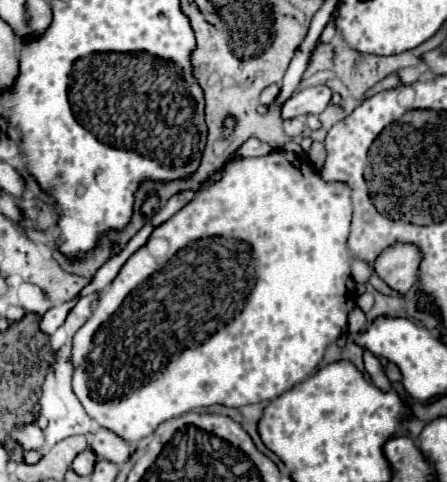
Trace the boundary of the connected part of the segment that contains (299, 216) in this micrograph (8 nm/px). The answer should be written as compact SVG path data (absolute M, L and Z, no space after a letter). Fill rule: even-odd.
M273 150L259 158L233 160L217 182L199 190L187 206L153 230L153 238L167 242L167 252L153 258L153 252L147 246L141 246L125 262L117 278L107 286L107 292L99 300L93 316L77 330L73 338L73 392L83 404L85 412L101 426L119 434L123 440L137 442L149 436L161 422L179 418L195 408L207 408L215 404L241 408L247 404L267 402L303 382L319 366L327 346L335 342L337 336L347 332L347 316L351 308L355 308L355 300L351 296L351 288L355 288L351 278L351 252L347 250L349 226L351 188L345 182L325 182L305 154L299 156L285 150Z

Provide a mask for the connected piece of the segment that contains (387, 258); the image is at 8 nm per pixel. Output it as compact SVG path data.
M395 242L377 256L373 268L393 290L407 294L419 280L419 264L421 252L415 244Z

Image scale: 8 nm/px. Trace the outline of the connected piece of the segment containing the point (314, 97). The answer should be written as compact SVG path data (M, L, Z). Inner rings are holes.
M327 86L305 88L305 90L293 94L281 106L281 118L289 120L289 118L305 116L305 114L321 114L329 102L331 102L331 90Z

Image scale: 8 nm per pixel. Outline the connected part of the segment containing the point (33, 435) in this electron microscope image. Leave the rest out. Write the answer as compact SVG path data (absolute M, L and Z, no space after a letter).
M27 424L13 430L13 438L23 446L23 450L41 450L45 444L45 434L37 424Z

